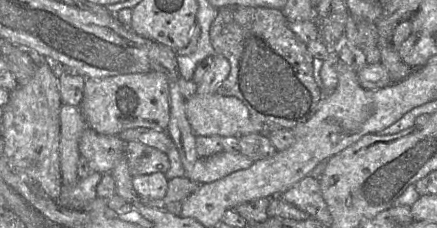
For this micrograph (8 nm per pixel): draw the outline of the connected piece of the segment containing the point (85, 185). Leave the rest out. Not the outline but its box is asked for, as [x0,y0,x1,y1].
[57,171,101,210]

